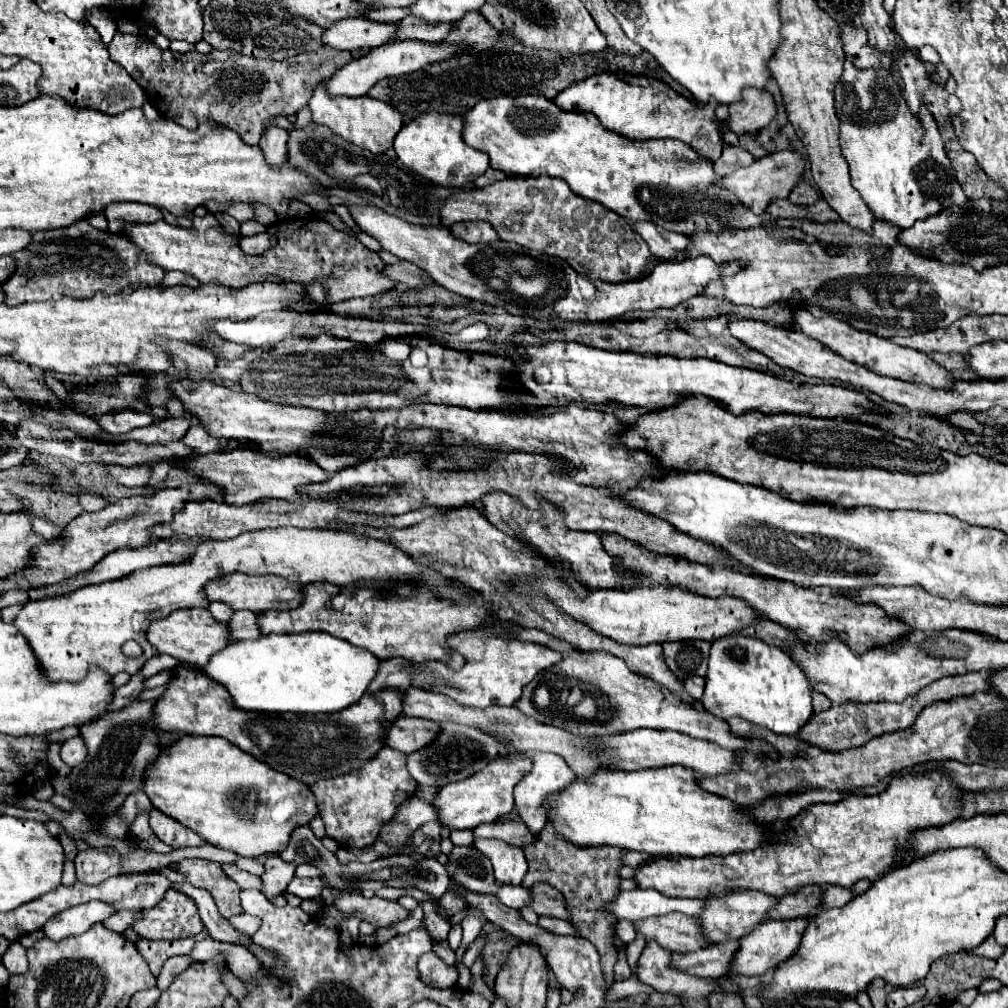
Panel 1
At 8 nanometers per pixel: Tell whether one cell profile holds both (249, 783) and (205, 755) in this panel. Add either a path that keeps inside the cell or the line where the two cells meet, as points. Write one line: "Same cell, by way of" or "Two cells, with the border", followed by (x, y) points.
Same cell, by way of (226, 780), (224, 766)

